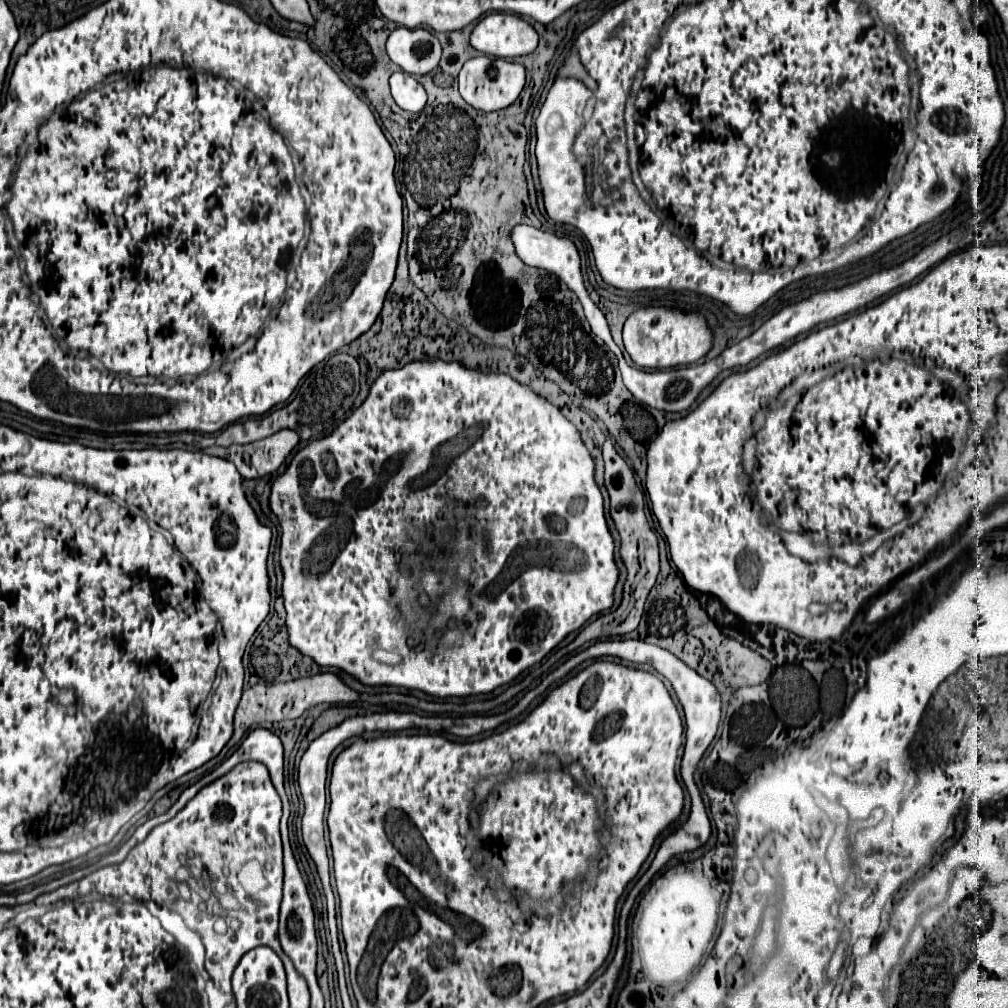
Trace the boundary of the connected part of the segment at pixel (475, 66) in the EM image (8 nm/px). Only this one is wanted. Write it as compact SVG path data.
M488 56L470 58L460 70L458 84L460 84L460 96L472 108L482 112L496 112L514 104L514 100L520 96L524 88L524 66L516 62L508 62L504 58L488 58Z

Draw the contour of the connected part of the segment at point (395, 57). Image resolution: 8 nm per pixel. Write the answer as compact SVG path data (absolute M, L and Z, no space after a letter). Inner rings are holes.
M396 28L386 42L386 52L394 64L406 74L432 72L442 56L442 46L428 30Z

